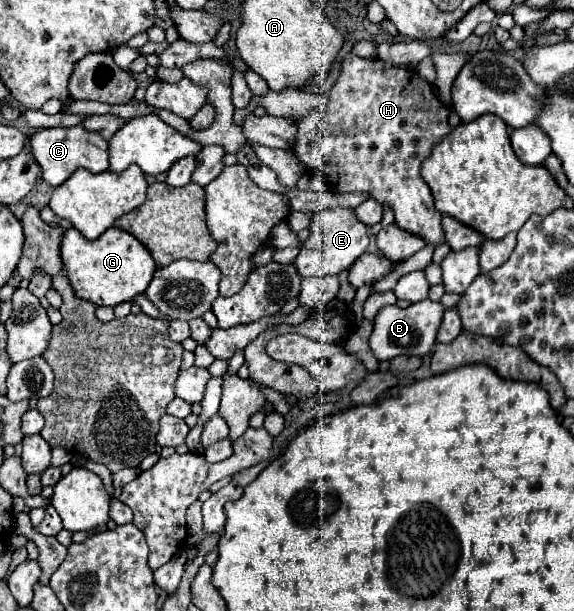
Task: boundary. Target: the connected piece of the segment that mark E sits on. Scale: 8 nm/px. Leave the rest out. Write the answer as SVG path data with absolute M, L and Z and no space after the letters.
M352 208L320 210L312 216L310 236L302 244L300 254L296 256L296 268L300 276L330 276L342 270L348 270L354 260L364 254L368 248L368 226L358 222Z

